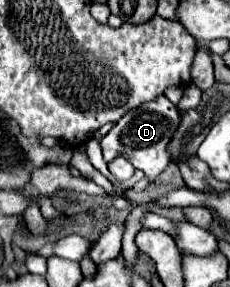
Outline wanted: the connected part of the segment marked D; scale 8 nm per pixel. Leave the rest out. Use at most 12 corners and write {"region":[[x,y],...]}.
{"region":[[166,96],[122,116],[102,138],[154,180],[170,162],[180,112]]}

